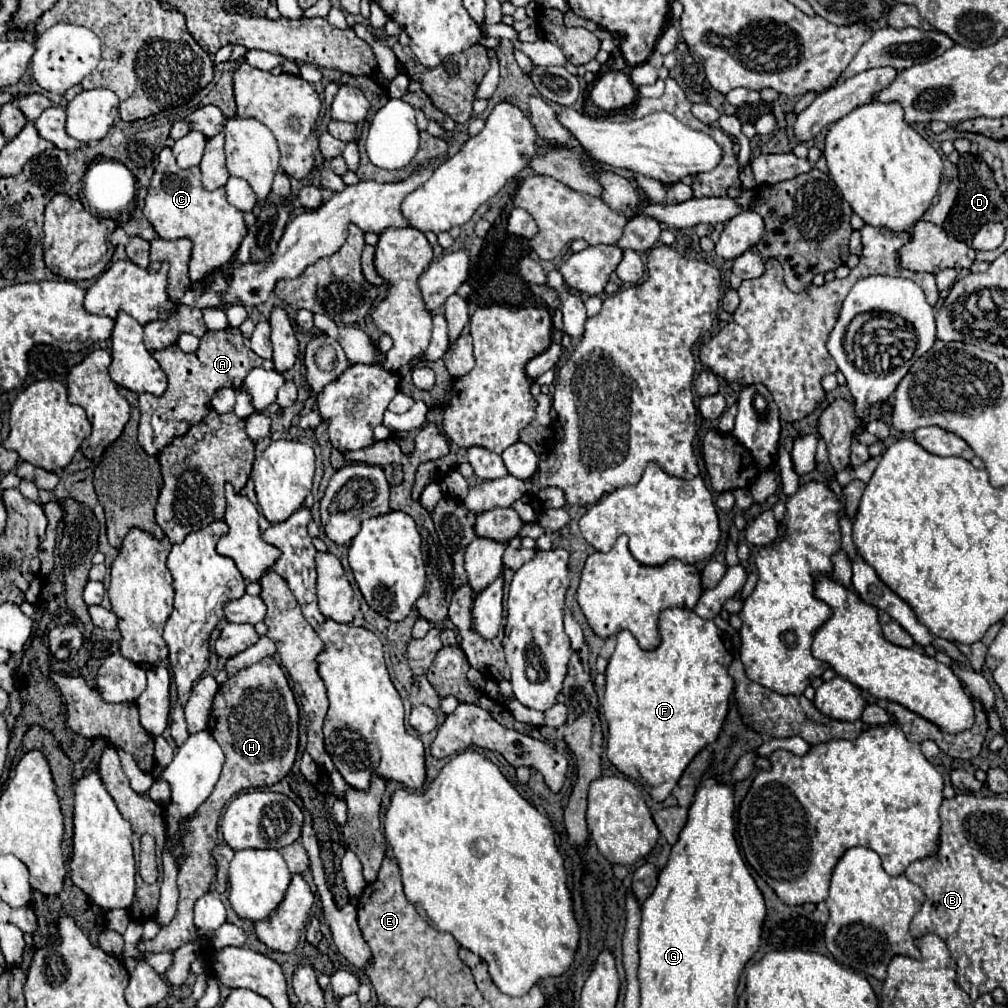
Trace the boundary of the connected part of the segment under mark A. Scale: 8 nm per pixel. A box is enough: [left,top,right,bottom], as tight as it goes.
[137,329,273,455]

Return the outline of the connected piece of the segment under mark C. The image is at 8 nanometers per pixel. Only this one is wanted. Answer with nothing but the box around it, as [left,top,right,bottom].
[143,147,247,283]

